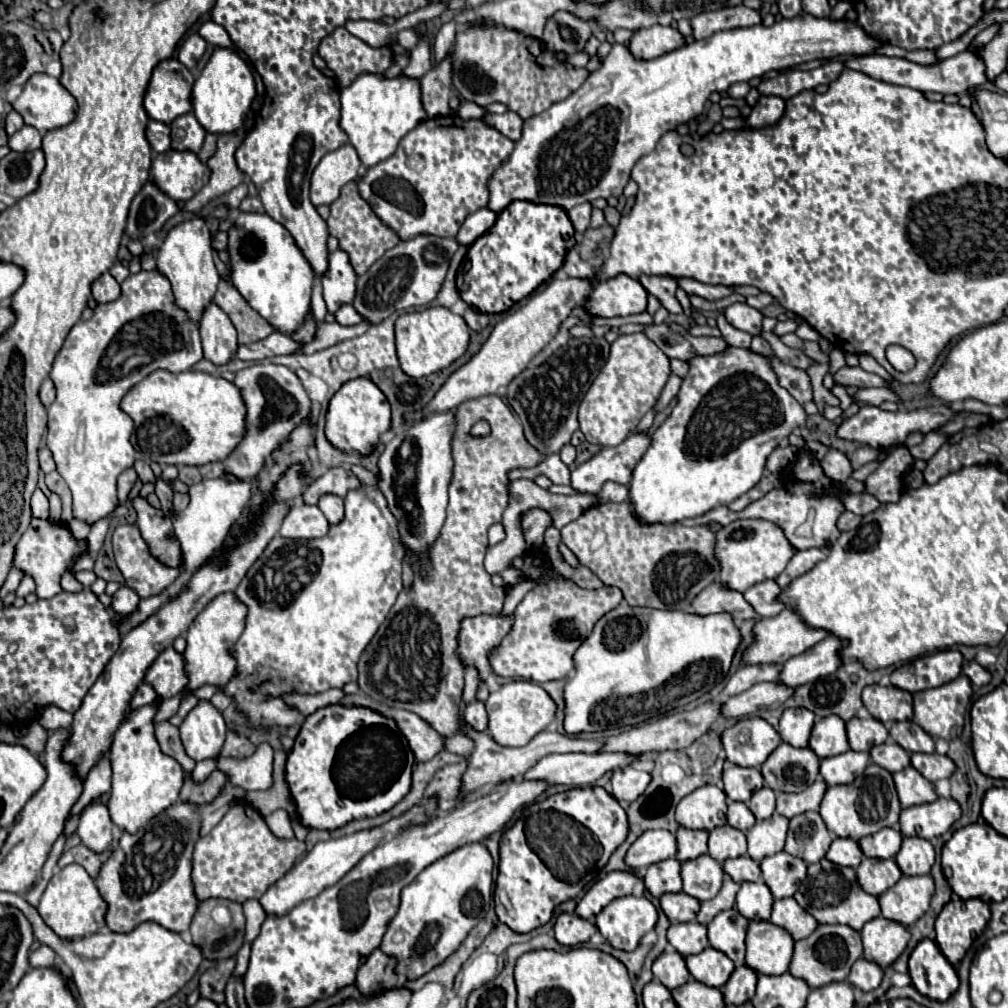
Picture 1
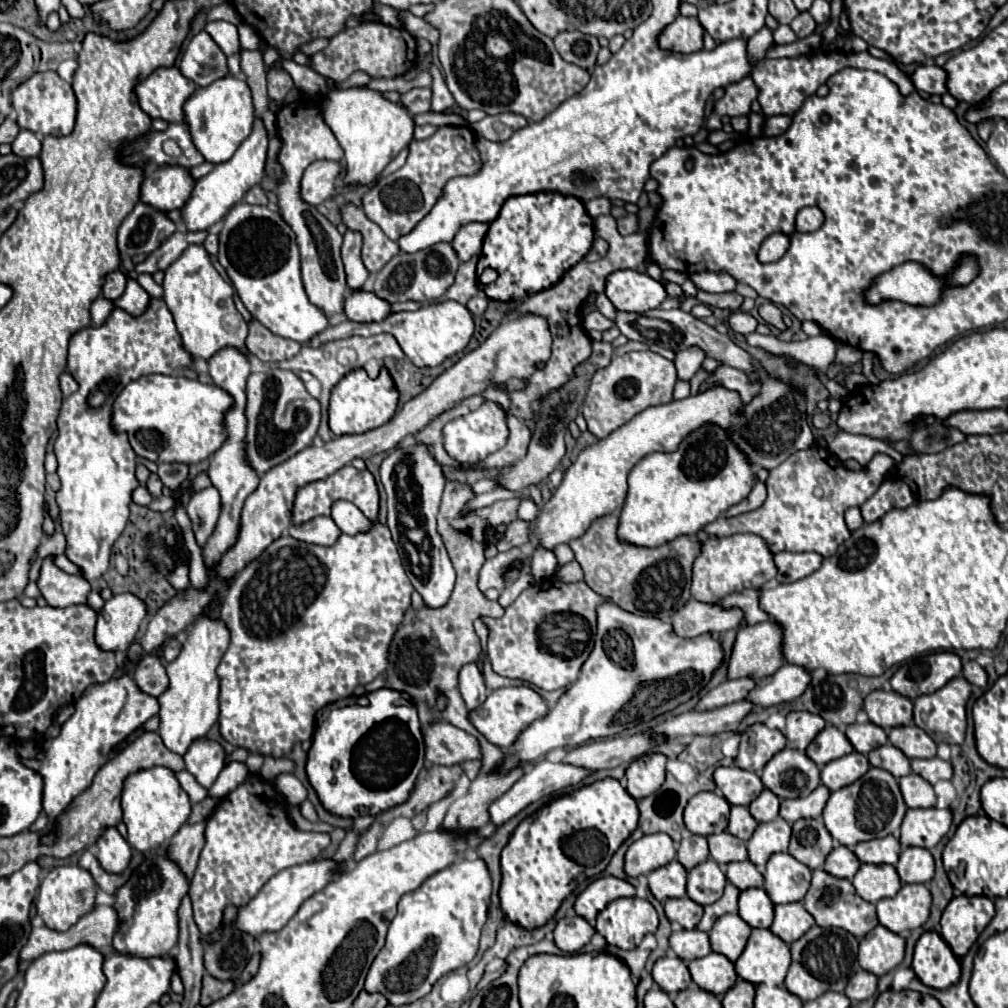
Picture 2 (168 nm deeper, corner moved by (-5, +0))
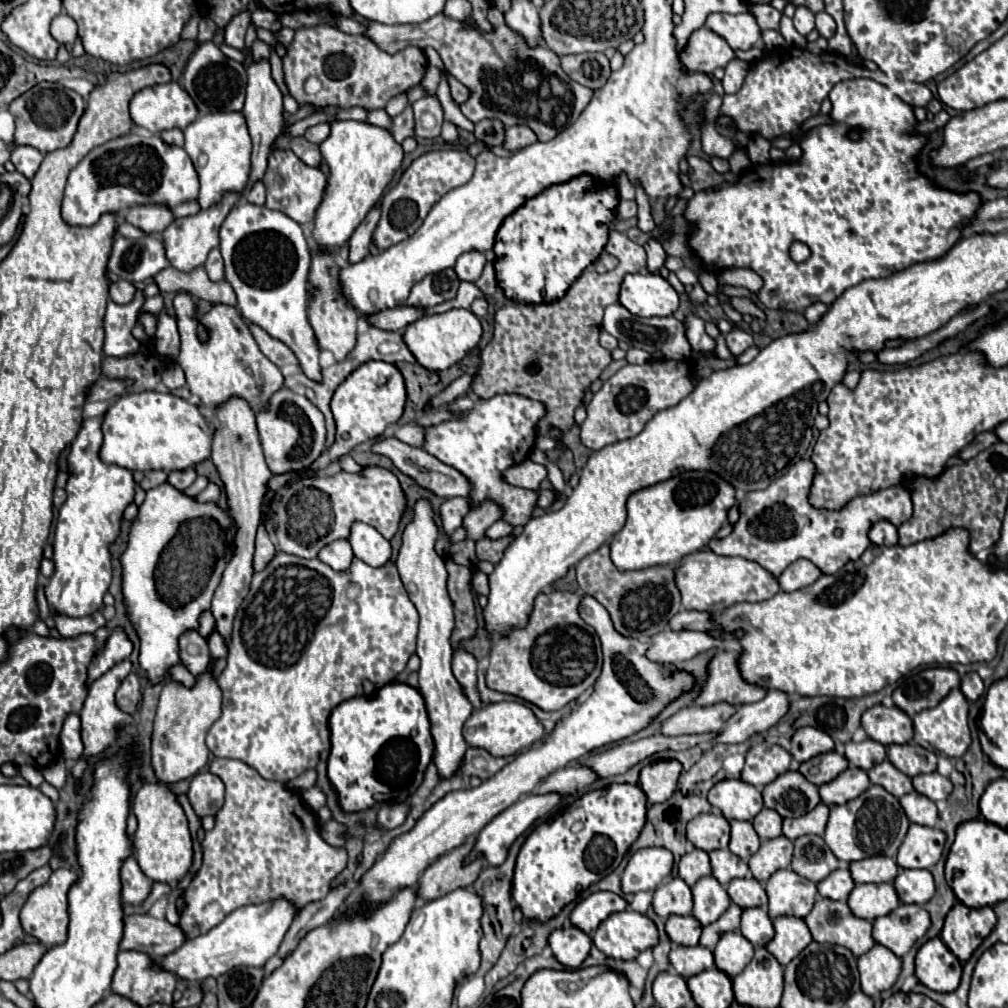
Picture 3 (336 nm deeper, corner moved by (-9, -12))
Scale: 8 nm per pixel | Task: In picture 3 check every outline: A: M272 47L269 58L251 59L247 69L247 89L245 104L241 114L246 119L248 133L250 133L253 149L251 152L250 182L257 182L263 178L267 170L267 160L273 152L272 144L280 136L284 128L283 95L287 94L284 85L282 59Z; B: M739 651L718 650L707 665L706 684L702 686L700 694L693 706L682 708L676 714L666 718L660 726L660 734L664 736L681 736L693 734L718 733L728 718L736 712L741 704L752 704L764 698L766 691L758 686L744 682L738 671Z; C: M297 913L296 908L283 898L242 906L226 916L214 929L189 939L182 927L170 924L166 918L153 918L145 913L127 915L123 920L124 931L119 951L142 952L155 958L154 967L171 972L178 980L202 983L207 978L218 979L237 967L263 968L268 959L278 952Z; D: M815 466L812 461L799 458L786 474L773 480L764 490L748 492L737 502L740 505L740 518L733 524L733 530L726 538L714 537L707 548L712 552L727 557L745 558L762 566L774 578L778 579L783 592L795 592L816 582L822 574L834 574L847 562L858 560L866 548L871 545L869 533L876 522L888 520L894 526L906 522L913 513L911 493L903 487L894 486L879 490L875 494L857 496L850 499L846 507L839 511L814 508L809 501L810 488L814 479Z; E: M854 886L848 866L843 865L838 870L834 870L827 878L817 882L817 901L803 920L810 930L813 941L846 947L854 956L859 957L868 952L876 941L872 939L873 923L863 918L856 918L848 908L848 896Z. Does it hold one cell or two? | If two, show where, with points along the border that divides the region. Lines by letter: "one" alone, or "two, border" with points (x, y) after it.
A: two, border (269, 58), (271, 75), (283, 94)
B: two, border (695, 705), (705, 706), (724, 701), (735, 707)
C: two, border (186, 938), (175, 949), (155, 959)
D: two, border (822, 573), (811, 561), (798, 558), (778, 578)
E: two, border (818, 896), (832, 899), (846, 902)

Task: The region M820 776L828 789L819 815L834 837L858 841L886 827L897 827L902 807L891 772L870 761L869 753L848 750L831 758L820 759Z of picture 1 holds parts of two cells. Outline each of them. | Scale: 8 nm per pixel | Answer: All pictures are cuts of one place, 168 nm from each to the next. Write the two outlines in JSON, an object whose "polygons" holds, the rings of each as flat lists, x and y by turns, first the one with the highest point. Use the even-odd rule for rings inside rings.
{"polygons":[[[849,749,843,754,820,759,820,776,828,787,850,784,864,774,869,764,868,752]],[[870,761,864,774,850,784,828,787,820,805,819,815,834,837,858,841,886,827,897,827,901,811,891,772]]]}

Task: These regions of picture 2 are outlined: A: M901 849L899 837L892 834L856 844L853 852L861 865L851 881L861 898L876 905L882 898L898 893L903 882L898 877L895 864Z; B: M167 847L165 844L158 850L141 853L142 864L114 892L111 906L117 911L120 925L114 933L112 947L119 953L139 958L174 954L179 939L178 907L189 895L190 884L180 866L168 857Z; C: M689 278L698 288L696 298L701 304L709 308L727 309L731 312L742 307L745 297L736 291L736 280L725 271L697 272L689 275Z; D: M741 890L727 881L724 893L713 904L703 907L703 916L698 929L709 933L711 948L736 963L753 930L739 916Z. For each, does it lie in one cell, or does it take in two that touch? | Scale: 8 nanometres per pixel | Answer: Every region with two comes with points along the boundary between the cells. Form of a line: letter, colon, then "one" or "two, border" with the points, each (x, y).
A: two, border (861, 863), (889, 863), (894, 865)
B: one
C: two, border (698, 291), (700, 289), (716, 293), (735, 291)
D: two, border (738, 913), (725, 913), (712, 925), (709, 932)

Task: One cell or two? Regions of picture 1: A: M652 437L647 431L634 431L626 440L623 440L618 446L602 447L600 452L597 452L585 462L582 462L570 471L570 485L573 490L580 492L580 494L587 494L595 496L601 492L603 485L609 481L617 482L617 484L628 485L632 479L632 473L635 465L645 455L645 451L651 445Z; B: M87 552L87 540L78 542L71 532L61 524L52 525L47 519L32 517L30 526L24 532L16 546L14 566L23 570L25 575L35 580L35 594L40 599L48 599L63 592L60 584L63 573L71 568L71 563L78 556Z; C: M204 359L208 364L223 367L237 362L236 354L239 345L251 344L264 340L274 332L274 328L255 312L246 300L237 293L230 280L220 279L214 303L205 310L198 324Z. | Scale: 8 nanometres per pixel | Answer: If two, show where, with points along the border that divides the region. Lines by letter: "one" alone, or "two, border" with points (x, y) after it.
A: one
B: one
C: two, border (214, 302), (229, 318), (237, 334), (239, 344)

